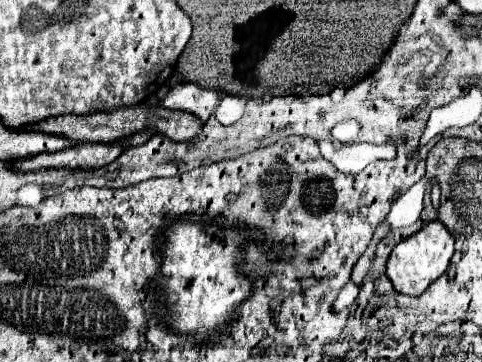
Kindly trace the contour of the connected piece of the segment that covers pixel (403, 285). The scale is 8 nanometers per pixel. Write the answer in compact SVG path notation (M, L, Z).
M432 220L426 222L416 234L394 246L388 258L386 274L400 294L420 296L434 280L438 280L446 272L452 254L454 254L454 236L450 236L450 232L440 220Z

